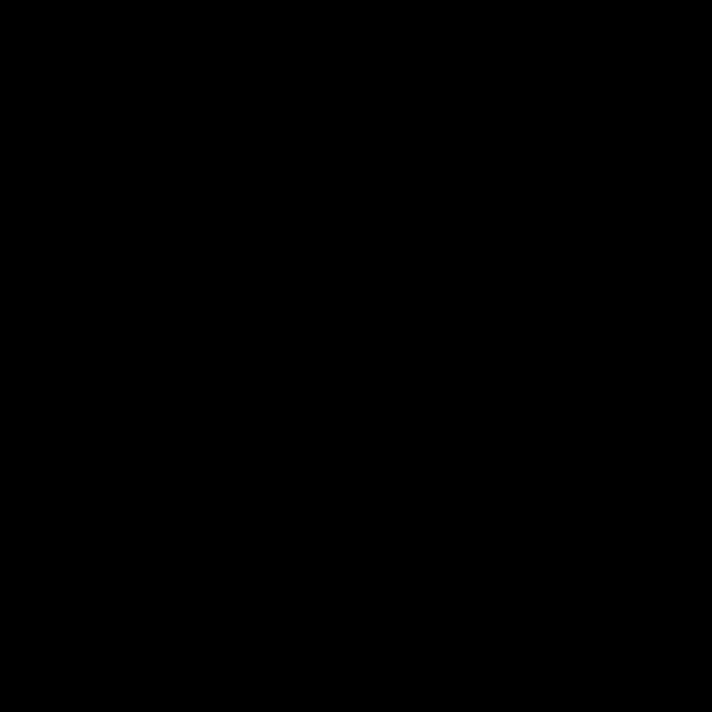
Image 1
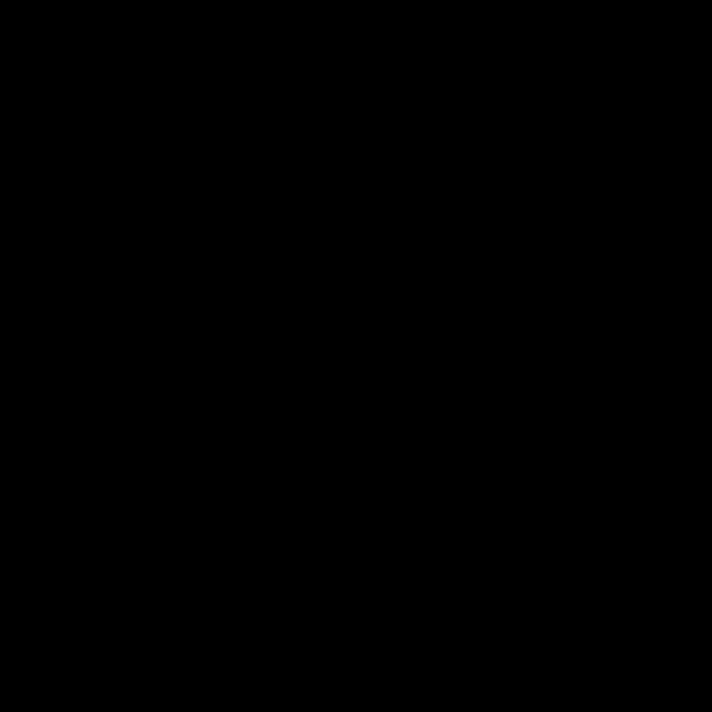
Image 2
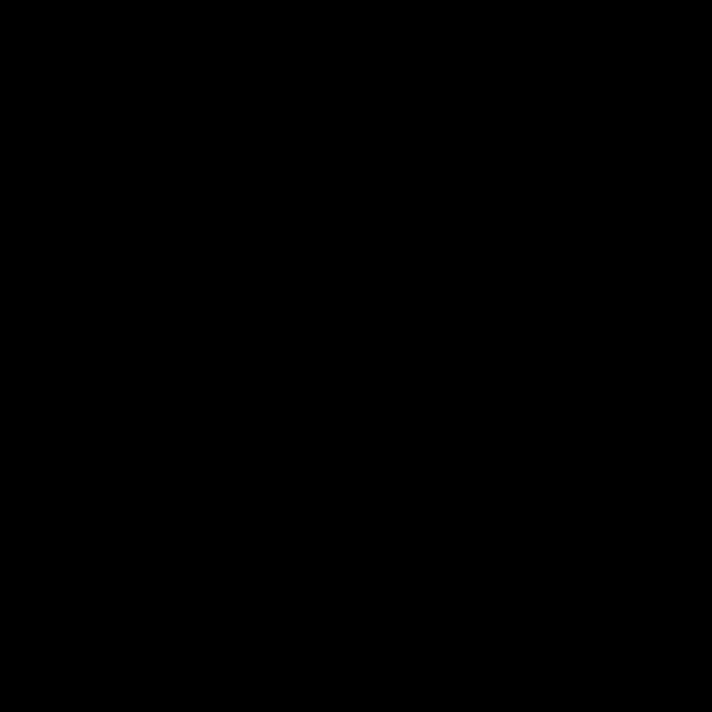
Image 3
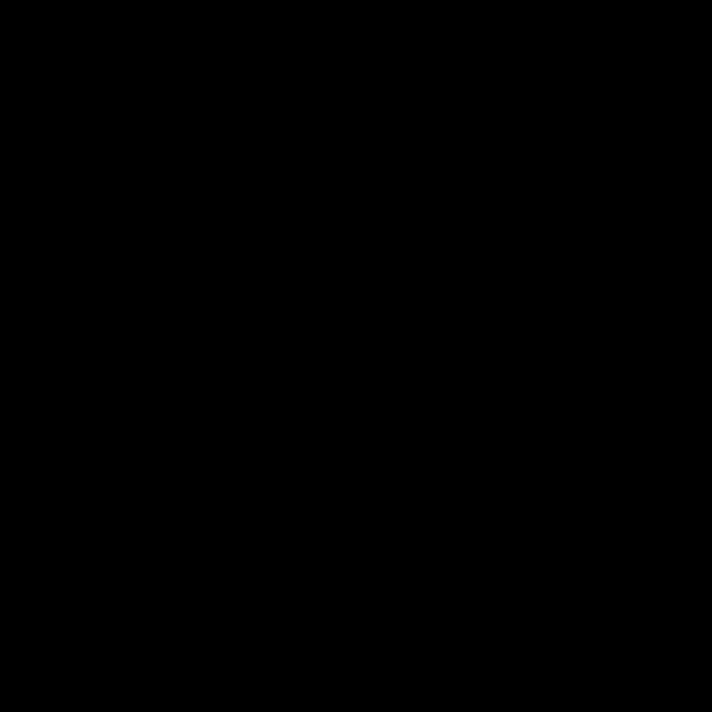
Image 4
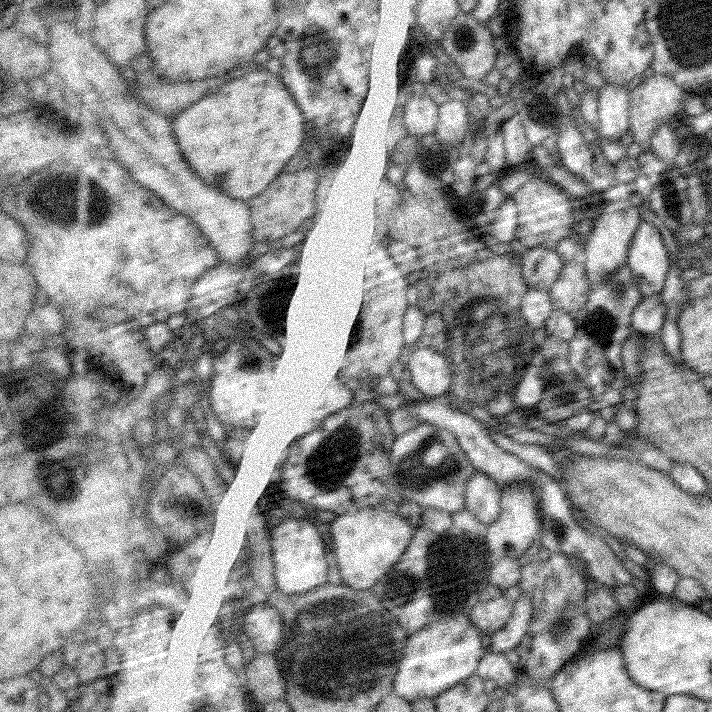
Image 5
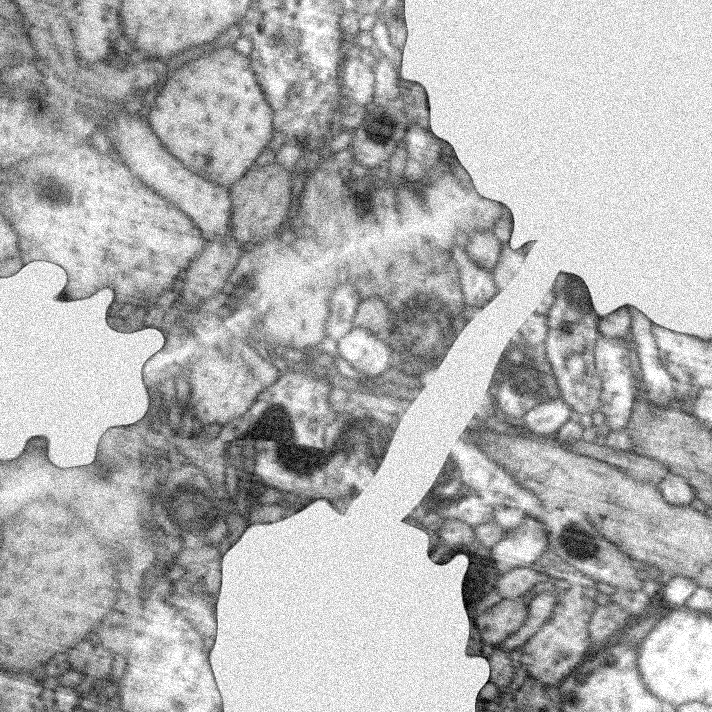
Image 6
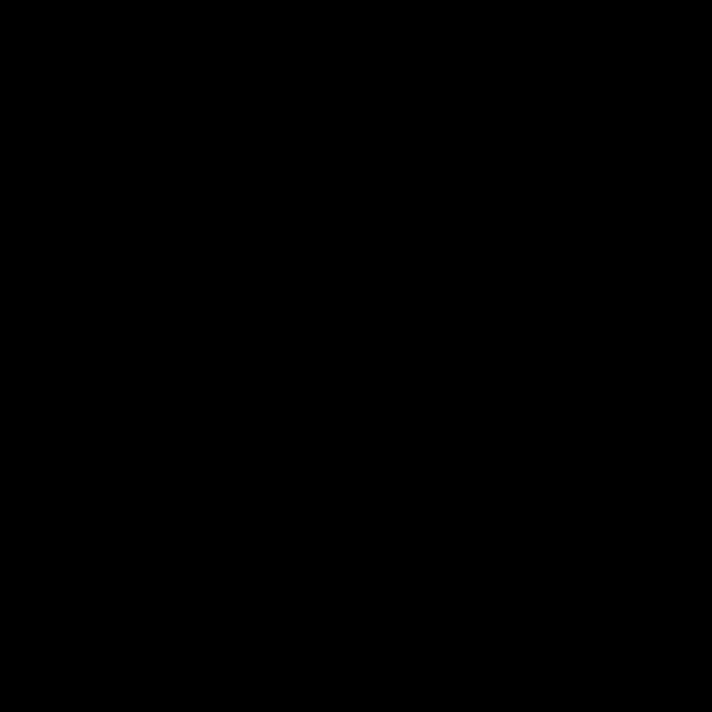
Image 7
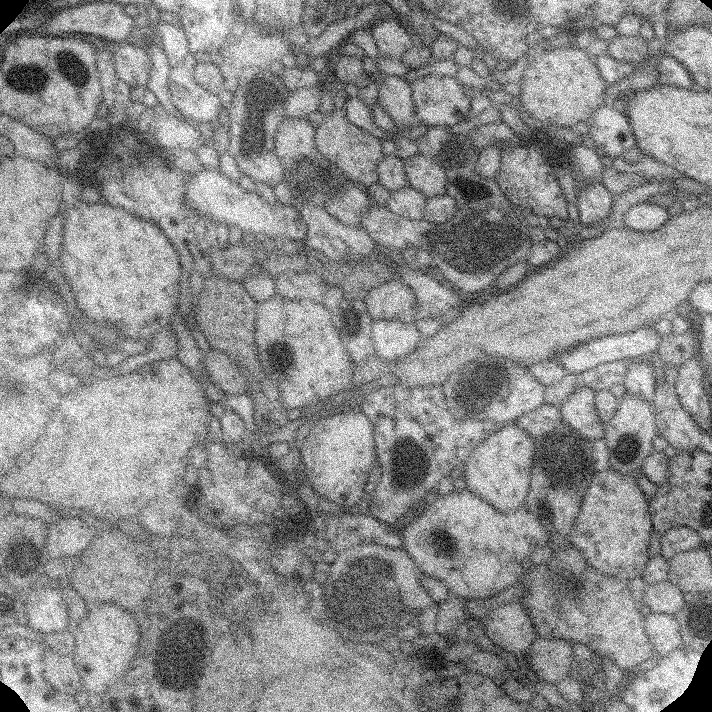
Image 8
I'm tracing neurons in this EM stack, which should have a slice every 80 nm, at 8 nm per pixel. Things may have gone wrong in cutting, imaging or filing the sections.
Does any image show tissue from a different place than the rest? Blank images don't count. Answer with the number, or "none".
none

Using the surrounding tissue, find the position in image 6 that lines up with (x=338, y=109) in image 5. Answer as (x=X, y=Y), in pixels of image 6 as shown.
(x=306, y=90)

